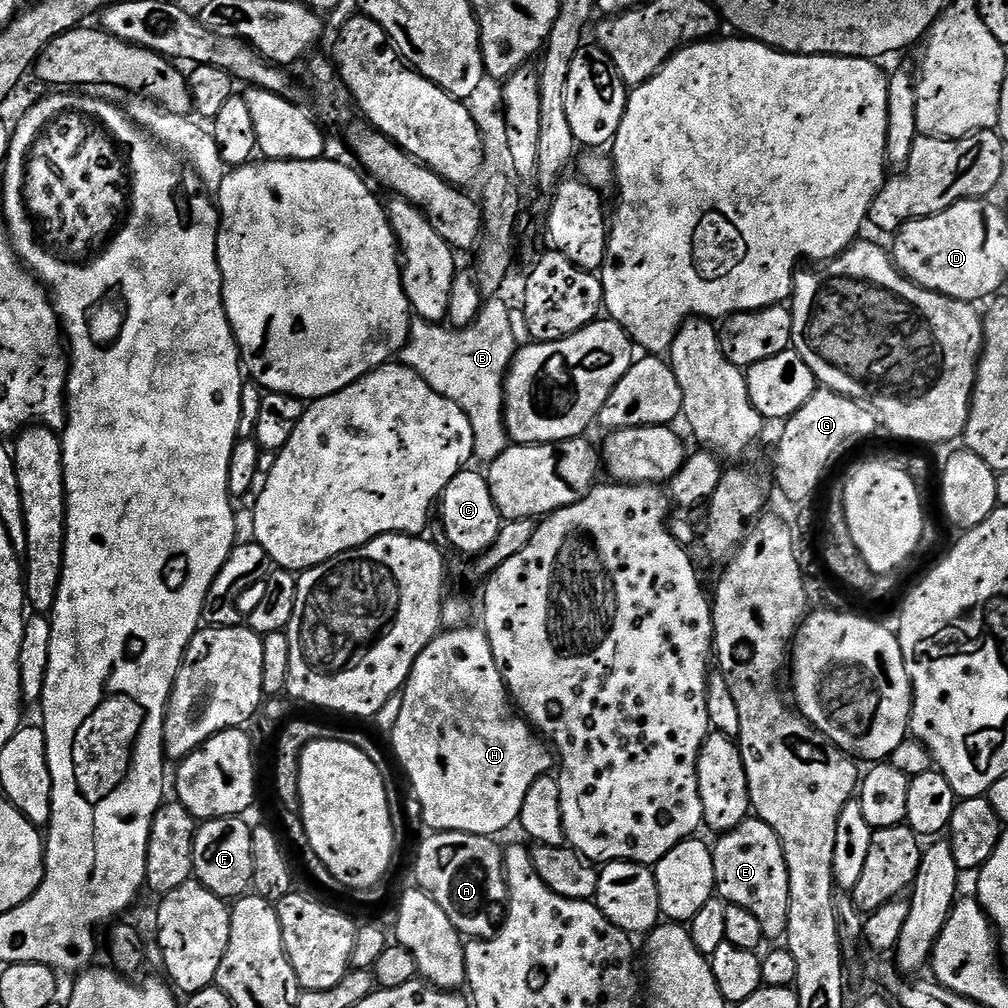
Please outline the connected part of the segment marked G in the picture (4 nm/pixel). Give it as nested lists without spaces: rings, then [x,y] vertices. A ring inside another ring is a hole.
[[[817,387],[815,394],[788,420],[783,421],[780,441],[776,444],[776,465],[771,475],[775,487],[780,488],[794,503],[803,505],[820,488],[828,467],[843,454],[847,448],[855,446],[859,440],[878,432],[878,417],[867,404],[852,400],[832,392],[828,388]]]

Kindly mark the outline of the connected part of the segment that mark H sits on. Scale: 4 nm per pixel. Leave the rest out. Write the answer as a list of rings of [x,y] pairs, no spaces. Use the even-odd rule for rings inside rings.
[[[465,626],[463,628],[450,628],[444,631],[441,631],[440,635],[435,636],[433,640],[429,642],[426,646],[426,650],[422,650],[422,654],[418,654],[418,658],[414,662],[414,666],[410,670],[410,674],[408,675],[408,681],[404,683],[402,693],[402,710],[399,711],[399,717],[397,725],[391,730],[390,739],[392,739],[392,748],[396,751],[396,756],[400,759],[399,767],[402,769],[404,767],[403,775],[406,777],[408,775],[408,780],[412,783],[412,792],[416,795],[416,800],[420,803],[420,812],[424,815],[424,824],[428,827],[428,830],[432,832],[469,832],[470,834],[478,834],[479,836],[490,836],[495,837],[497,835],[496,832],[504,832],[507,830],[511,824],[515,825],[520,818],[520,811],[522,810],[522,802],[526,802],[526,794],[530,790],[530,786],[534,786],[534,782],[538,782],[538,778],[540,776],[549,775],[553,771],[554,768],[554,756],[550,751],[549,745],[545,743],[543,739],[534,731],[531,723],[525,720],[523,716],[520,715],[519,711],[514,707],[509,695],[508,688],[504,684],[504,679],[502,678],[502,674],[498,670],[498,666],[494,662],[494,654],[490,650],[490,642],[488,641],[488,635],[484,632],[483,627],[476,626],[476,628],[472,628],[473,626]]]

